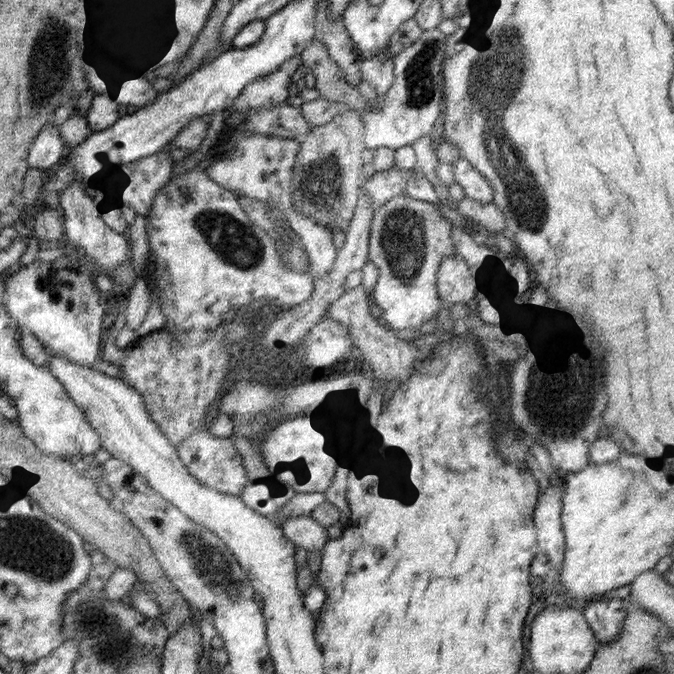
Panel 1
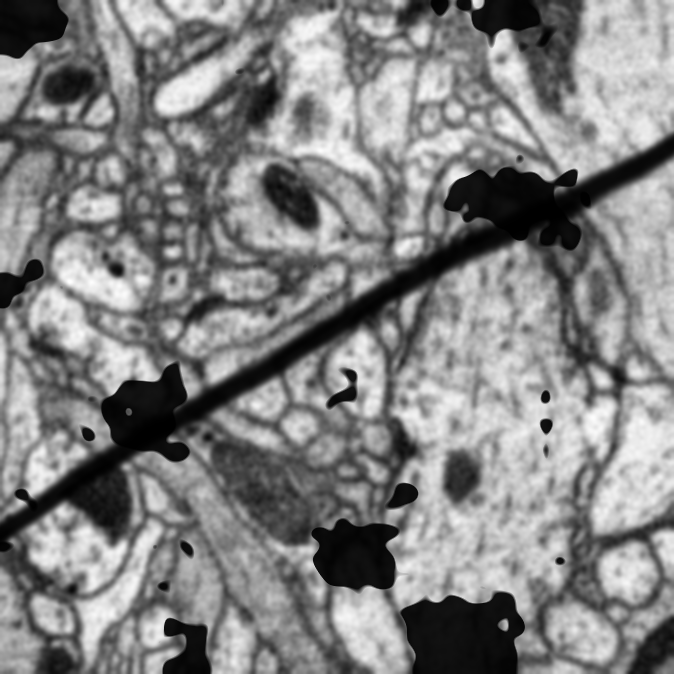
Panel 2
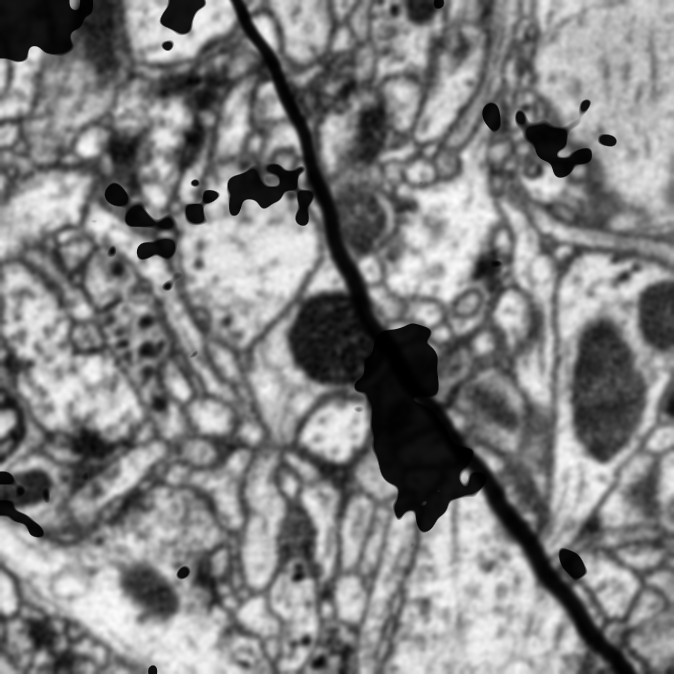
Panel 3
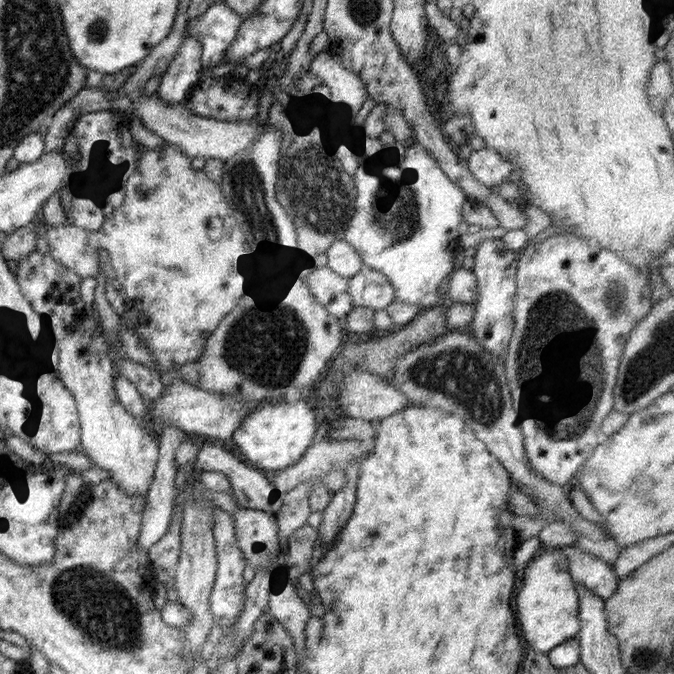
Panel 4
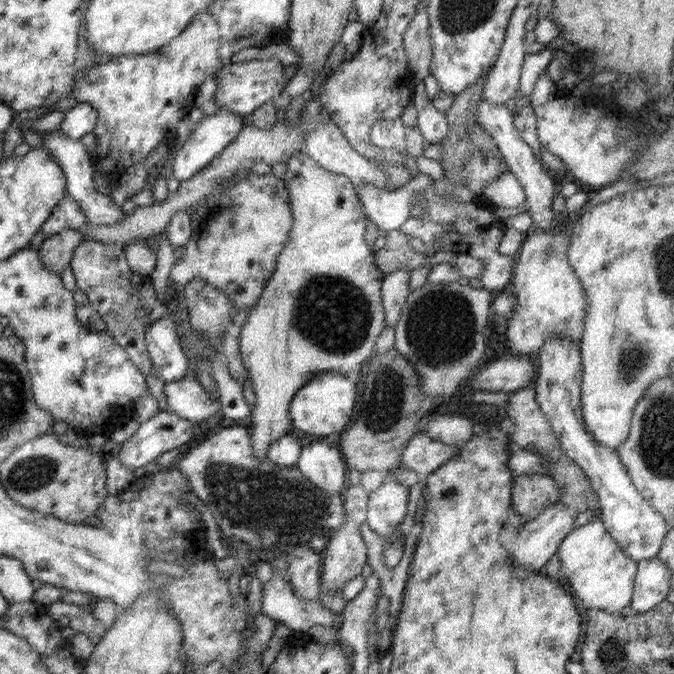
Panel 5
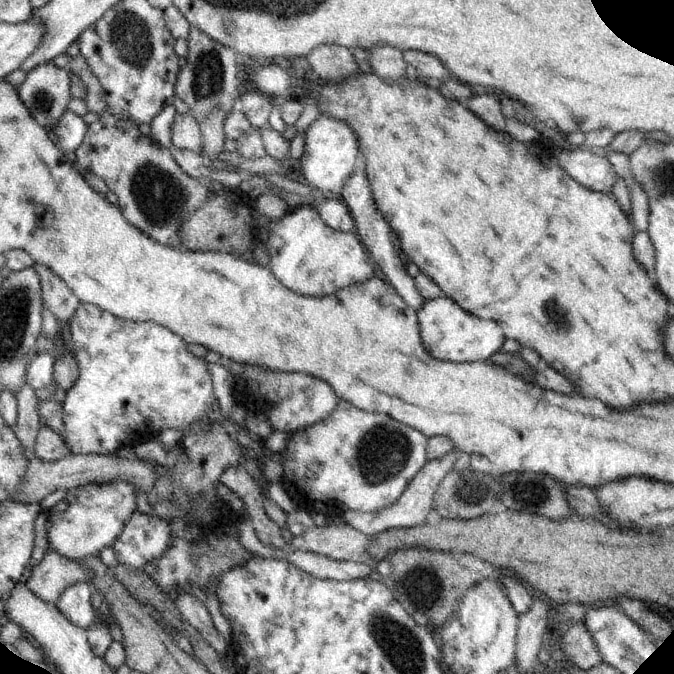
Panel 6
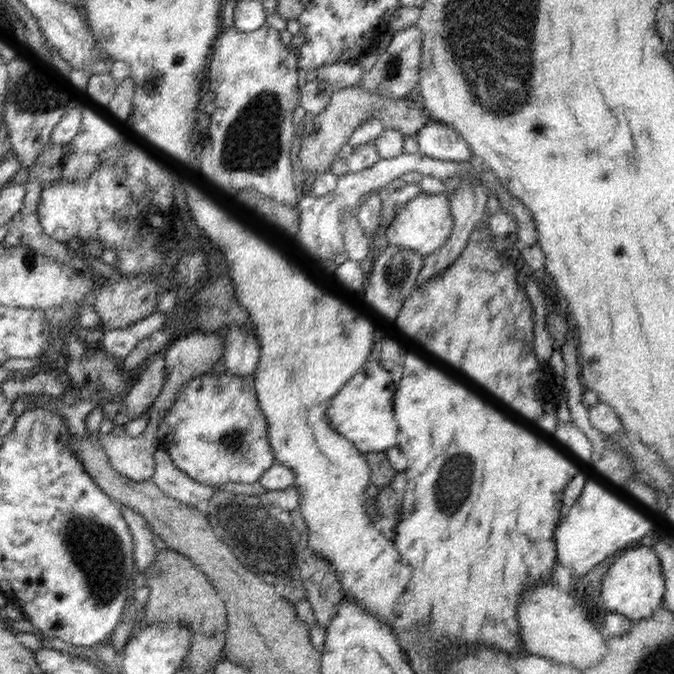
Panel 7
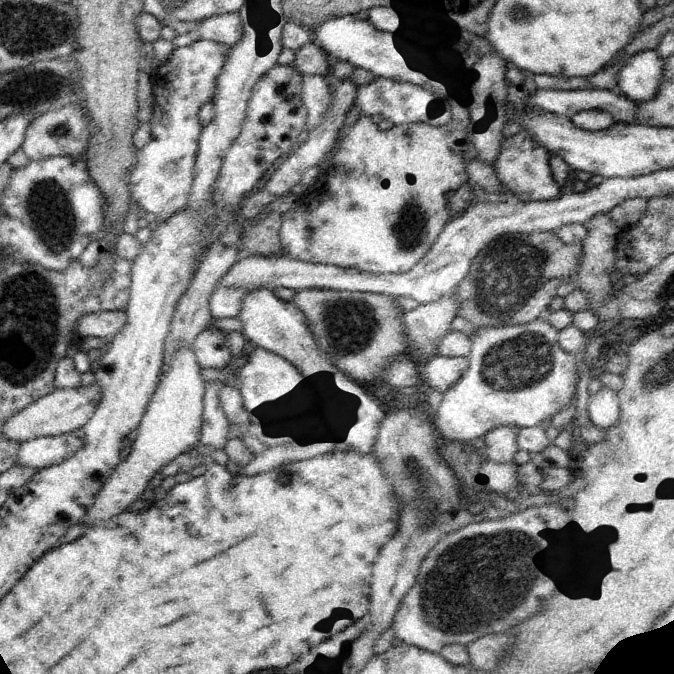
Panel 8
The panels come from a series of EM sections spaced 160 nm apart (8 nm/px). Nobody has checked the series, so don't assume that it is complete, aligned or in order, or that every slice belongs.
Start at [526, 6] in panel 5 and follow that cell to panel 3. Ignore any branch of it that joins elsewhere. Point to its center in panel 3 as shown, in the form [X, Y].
[440, 252]

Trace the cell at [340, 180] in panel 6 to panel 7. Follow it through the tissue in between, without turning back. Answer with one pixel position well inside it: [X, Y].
[424, 224]

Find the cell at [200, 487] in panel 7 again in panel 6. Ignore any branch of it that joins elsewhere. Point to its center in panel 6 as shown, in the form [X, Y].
[410, 509]

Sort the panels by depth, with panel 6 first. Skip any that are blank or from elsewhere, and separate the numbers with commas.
6, 7, 2, 1, 8, 4, 3, 5

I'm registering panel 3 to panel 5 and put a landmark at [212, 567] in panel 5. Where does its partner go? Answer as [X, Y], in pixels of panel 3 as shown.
[205, 588]

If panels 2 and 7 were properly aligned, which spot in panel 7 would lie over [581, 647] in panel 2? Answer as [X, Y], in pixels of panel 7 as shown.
[578, 655]

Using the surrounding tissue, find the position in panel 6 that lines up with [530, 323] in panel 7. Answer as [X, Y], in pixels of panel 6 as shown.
[485, 124]

